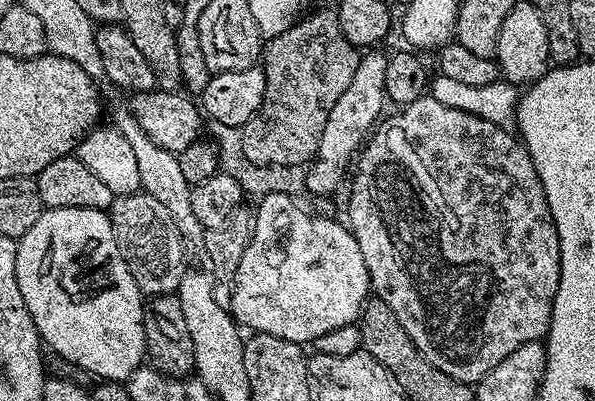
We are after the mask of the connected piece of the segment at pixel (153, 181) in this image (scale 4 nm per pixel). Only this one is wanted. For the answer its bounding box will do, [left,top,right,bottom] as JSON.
[114,111,208,265]

